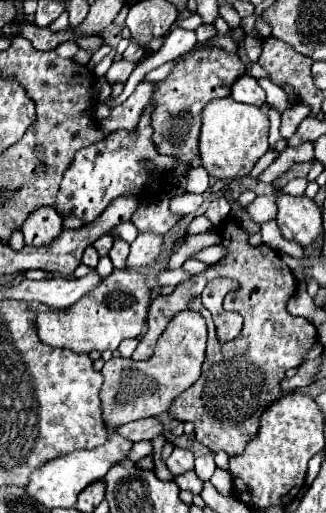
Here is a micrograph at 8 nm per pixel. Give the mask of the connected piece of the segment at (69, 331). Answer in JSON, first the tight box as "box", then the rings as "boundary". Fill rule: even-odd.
{"box":[36,270,150,354],"boundary":[[[114,270],[106,276],[84,300],[78,300],[66,310],[40,312],[36,318],[36,330],[44,344],[68,348],[78,354],[90,354],[92,350],[116,350],[124,338],[136,338],[142,334],[142,324],[146,320],[146,292],[150,304],[150,288],[144,276],[134,270]]]}

